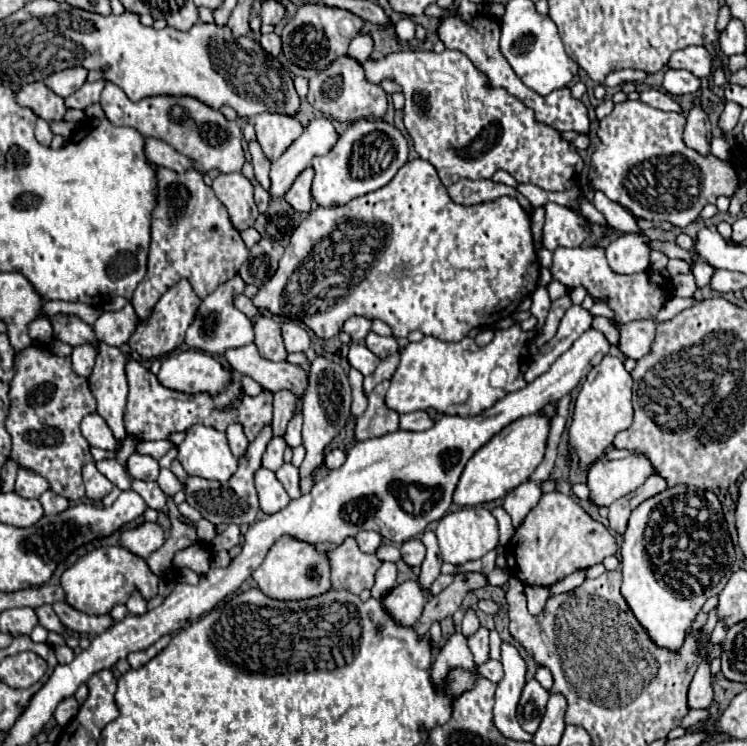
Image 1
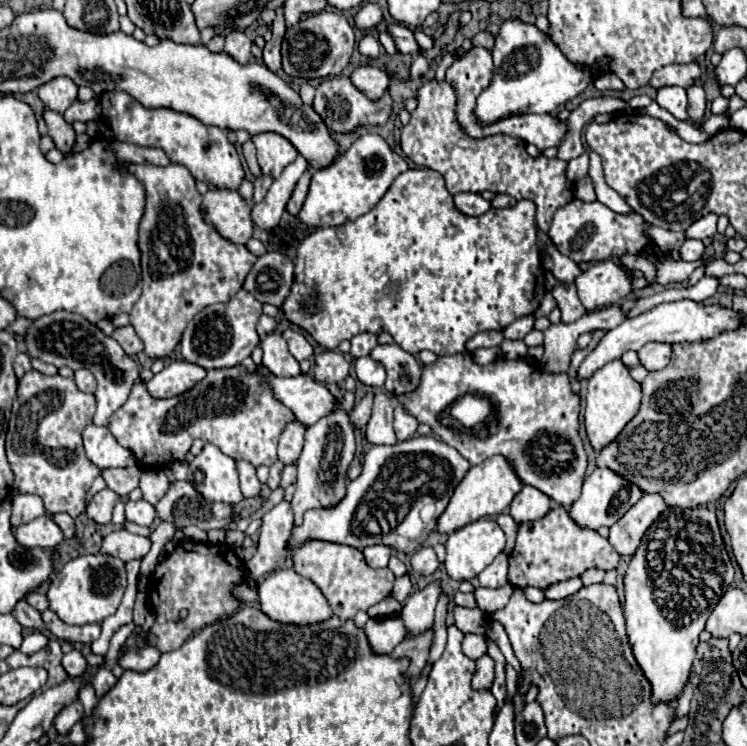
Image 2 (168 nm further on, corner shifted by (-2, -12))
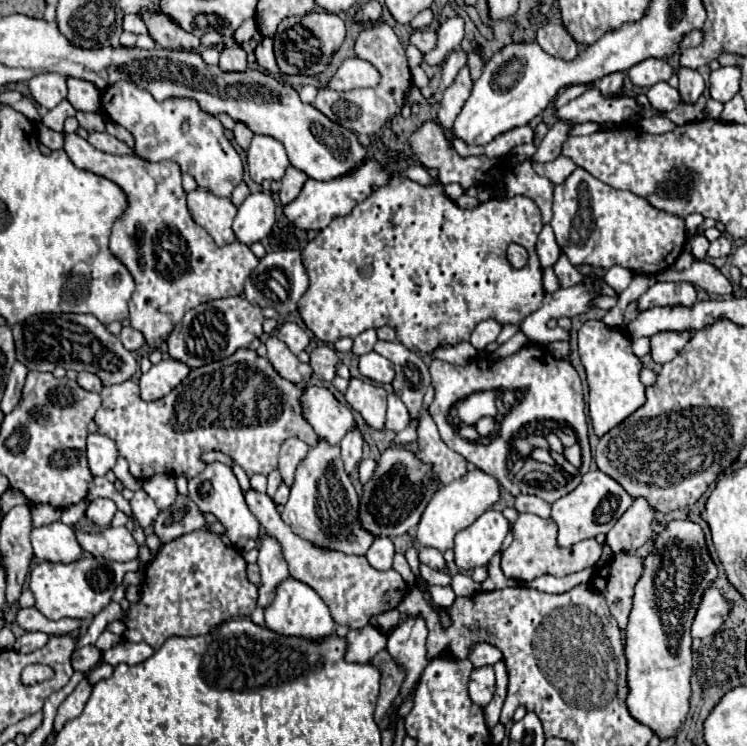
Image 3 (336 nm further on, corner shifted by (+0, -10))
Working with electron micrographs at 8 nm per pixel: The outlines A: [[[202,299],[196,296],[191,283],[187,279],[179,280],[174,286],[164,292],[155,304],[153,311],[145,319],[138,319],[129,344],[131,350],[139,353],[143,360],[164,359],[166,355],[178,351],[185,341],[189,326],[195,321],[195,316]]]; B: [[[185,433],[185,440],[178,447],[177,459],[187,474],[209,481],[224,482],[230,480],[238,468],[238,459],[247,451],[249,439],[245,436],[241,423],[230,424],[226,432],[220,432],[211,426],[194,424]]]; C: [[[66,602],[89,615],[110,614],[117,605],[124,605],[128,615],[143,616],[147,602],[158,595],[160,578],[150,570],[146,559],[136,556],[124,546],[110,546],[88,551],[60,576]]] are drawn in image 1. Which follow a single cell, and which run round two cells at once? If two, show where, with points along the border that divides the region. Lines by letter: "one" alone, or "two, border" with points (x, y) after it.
A: one
B: two, border (226, 432), (225, 436), (230, 451), (237, 459)
C: two, border (147, 601), (137, 592), (134, 592), (124, 605)

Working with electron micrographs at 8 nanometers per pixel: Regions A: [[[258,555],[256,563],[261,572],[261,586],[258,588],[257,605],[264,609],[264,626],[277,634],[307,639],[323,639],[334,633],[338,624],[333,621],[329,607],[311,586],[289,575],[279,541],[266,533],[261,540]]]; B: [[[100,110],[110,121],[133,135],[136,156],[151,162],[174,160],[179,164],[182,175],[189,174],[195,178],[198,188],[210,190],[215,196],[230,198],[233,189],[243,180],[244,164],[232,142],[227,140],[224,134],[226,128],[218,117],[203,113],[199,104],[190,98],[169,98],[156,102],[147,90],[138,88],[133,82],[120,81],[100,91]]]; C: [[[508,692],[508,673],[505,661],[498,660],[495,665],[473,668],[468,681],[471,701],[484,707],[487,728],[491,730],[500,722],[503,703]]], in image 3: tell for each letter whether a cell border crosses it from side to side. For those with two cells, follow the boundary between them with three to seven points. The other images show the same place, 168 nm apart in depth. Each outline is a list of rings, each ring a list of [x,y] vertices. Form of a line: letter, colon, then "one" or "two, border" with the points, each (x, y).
A: two, border (290, 575), (285, 577), (274, 588), (271, 601), (263, 608)
B: one
C: two, border (494, 665), (494, 692), (490, 700), (483, 706)

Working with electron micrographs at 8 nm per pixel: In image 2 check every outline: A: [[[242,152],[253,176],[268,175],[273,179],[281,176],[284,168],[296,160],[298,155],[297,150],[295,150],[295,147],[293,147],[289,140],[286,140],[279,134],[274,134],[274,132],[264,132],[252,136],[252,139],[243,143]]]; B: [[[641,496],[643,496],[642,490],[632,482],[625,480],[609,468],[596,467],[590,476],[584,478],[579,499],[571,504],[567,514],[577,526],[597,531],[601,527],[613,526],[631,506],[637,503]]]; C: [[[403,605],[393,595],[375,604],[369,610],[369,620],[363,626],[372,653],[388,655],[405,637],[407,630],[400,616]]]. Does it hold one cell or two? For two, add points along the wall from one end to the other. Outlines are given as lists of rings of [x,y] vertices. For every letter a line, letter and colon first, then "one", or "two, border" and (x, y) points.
A: two, border (252, 139), (255, 146), (256, 161), (262, 174)
B: one
C: two, border (399, 615), (373, 616), (370, 618)

